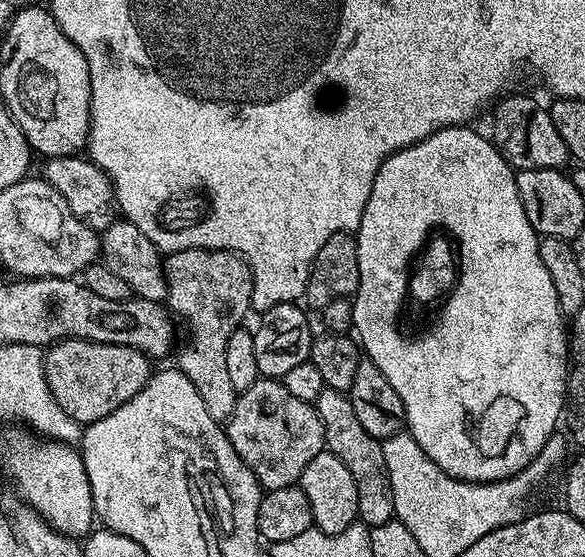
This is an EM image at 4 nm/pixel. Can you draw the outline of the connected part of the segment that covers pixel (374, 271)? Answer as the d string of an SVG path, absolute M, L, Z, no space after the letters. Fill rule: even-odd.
M466 124L464 126L445 126L439 132L435 132L431 136L427 136L423 141L417 142L413 146L408 146L402 150L397 150L392 154L390 158L385 158L381 162L379 172L375 176L375 180L371 184L371 196L367 200L367 208L363 208L363 216L361 217L361 223L359 228L355 232L357 240L357 255L359 256L359 284L357 285L356 294L352 295L351 301L353 303L354 320L353 330L355 331L355 338L358 343L363 347L364 357L369 358L375 364L375 368L379 368L379 372L383 372L383 376L387 376L387 380L391 384L391 388L395 388L395 392L399 392L399 400L403 400L403 408L405 409L405 425L407 432L413 439L419 444L419 448L423 448L423 452L427 452L427 456L431 456L431 460L435 460L435 464L439 464L439 468L443 468L443 472L447 476L455 476L459 480L464 482L498 482L504 478L509 478L512 474L518 474L519 471L524 468L529 461L536 456L543 448L543 444L547 444L549 437L555 433L558 429L557 421L562 421L563 415L567 410L567 383L569 380L569 340L567 337L567 326L563 321L563 315L559 308L559 300L550 296L551 287L549 285L548 278L545 277L547 272L546 266L543 264L543 260L539 260L539 235L537 231L531 228L531 220L527 220L527 212L523 212L523 200L519 200L519 188L517 187L517 176L512 166L506 158L501 155L501 151L493 145L492 141L488 137L485 138L477 130L472 130L472 125ZM432 226L446 226L451 233L457 237L455 239L456 245L461 245L461 252L459 248L459 273L456 275L456 285L453 290L444 299L443 305L445 307L441 310L441 315L433 322L433 327L430 330L422 332L418 338L408 338L403 331L397 327L397 317L401 314L401 309L405 306L405 300L407 301L407 287L409 284L411 263L414 261L415 255L426 245L427 239L430 237L431 232L429 229Z

